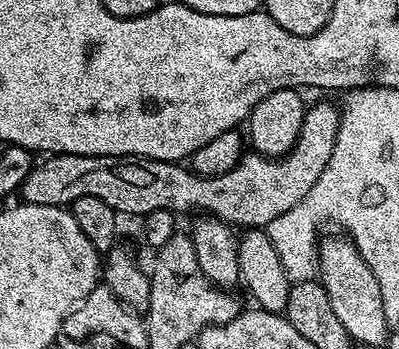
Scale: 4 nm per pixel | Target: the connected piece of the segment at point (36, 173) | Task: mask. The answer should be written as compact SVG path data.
M319 101L314 106L313 104L308 108L305 119L303 120L303 130L297 139L297 143L291 148L290 153L284 153L282 157L264 157L262 153L254 151L244 152L239 163L229 171L218 173L216 177L196 177L191 172L190 168L184 167L182 164L173 161L162 161L161 159L145 159L144 157L94 157L93 155L73 155L72 153L57 153L54 155L44 156L43 161L36 160L31 166L29 175L25 175L25 183L19 188L18 196L22 198L28 205L61 205L70 207L77 199L81 199L81 195L93 195L96 199L101 199L105 203L109 203L109 207L115 209L116 214L124 215L123 213L136 213L142 215L149 211L159 211L161 209L170 209L176 215L182 213L194 214L198 211L200 214L216 217L222 221L227 222L232 227L271 227L278 217L283 217L287 212L298 210L299 205L305 199L305 195L309 195L309 191L313 191L313 187L317 183L317 179L321 179L321 171L325 171L325 167L329 163L329 155L333 155L333 147L337 143L337 131L339 130L339 119L341 116L341 109L338 104L334 105L331 101Z

